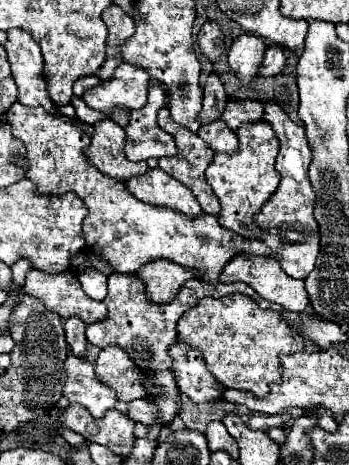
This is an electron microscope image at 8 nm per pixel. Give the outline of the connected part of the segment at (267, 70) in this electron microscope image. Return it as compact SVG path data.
M269 45L267 51L265 51L265 59L259 67L259 75L261 77L273 77L273 75L279 75L285 67L285 61L287 61L287 51L283 51L285 47L281 45Z

